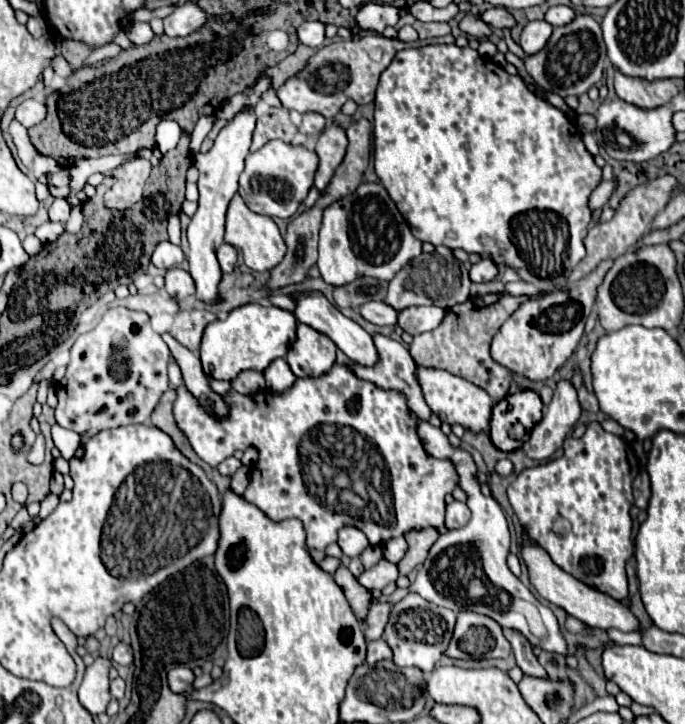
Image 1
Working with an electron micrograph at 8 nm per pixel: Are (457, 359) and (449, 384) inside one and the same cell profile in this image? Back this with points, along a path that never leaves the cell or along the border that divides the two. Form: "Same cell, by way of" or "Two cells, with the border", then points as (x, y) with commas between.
Two cells, with the border (417, 366), (441, 369), (456, 375), (456, 377), (466, 379), (466, 381), (482, 387), (490, 397), (493, 397), (495, 402)

